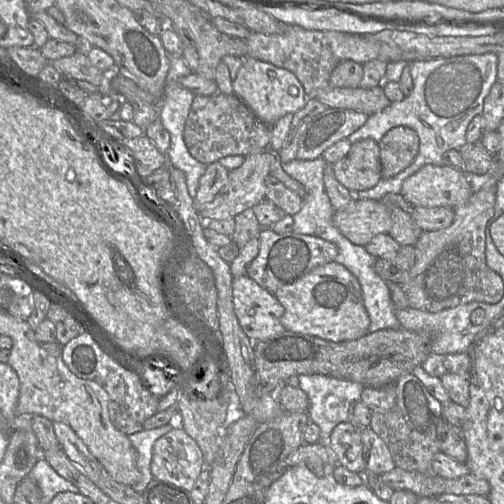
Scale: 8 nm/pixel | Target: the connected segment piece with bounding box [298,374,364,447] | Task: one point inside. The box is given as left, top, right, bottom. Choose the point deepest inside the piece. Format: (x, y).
(329, 398)

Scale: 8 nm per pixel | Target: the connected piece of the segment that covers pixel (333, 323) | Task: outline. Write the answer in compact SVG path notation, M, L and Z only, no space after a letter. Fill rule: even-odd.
M334 261L283 286L274 296L284 307L280 322L286 330L332 342L357 340L369 334L370 319L363 304L360 284L344 266Z

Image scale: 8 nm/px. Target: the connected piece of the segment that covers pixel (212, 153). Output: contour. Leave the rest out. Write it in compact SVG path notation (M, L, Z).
M235 94L196 95L186 118L184 143L193 158L204 165L226 156L247 156L270 147L269 125L259 120Z

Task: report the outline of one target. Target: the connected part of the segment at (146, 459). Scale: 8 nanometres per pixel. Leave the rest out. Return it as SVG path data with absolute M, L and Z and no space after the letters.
M177 403L169 407L172 413L168 424L151 430L142 430L128 436L132 446L137 452L137 468L141 473L139 482L131 486L136 492L142 494L148 484L153 479L150 465L153 455L153 446L157 439L174 429L183 428L182 415L177 407Z

